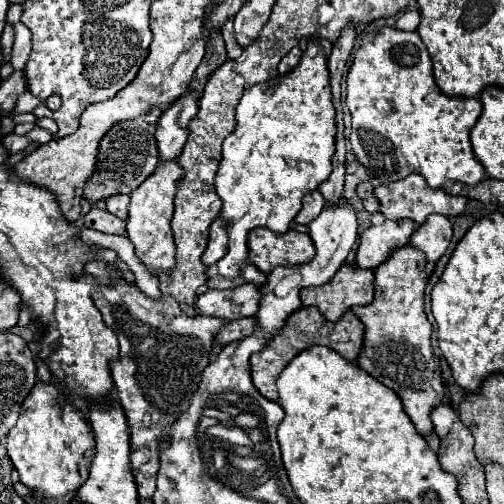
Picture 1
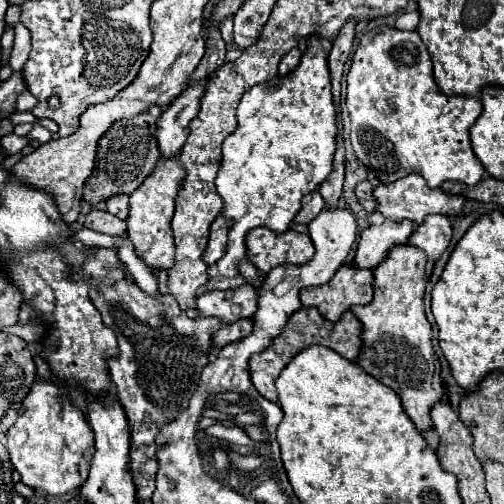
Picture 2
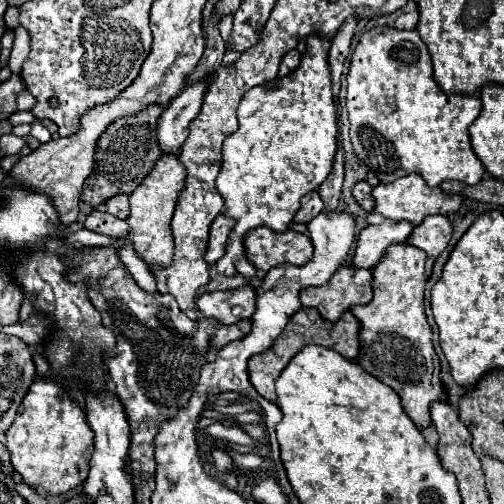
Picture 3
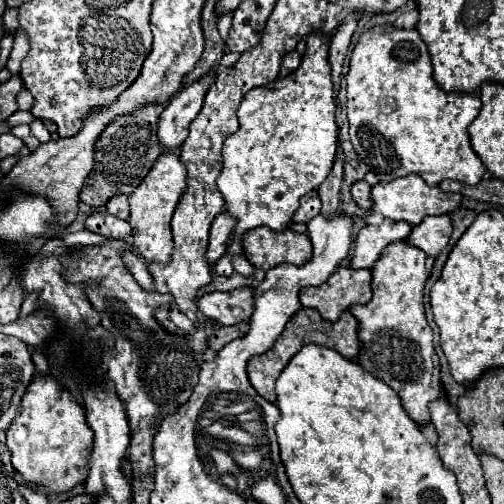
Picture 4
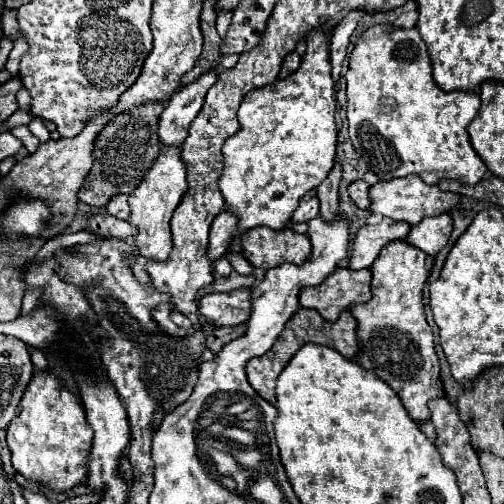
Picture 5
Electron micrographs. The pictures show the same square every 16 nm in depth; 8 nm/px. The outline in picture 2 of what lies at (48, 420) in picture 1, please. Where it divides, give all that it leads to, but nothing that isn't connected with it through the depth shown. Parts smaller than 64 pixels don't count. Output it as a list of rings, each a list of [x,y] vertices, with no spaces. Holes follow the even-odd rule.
[[[36,380],[22,402],[18,420],[6,434],[6,448],[24,484],[34,490],[46,490],[50,496],[60,496],[86,482],[94,452],[94,432],[84,412],[70,402],[58,384]]]

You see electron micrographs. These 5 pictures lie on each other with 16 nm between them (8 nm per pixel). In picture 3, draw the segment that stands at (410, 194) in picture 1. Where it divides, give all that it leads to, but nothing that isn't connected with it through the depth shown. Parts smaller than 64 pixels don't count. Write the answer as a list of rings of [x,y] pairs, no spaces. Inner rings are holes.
[[[408,174],[388,184],[372,188],[374,212],[390,220],[408,220],[420,224],[430,214],[446,214],[442,206],[446,194],[440,188],[430,188],[418,174]]]

